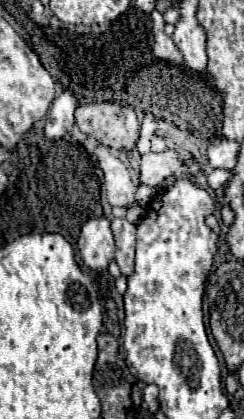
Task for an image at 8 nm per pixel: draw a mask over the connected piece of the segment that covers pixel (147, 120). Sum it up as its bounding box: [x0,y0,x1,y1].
[138,112,158,148]

